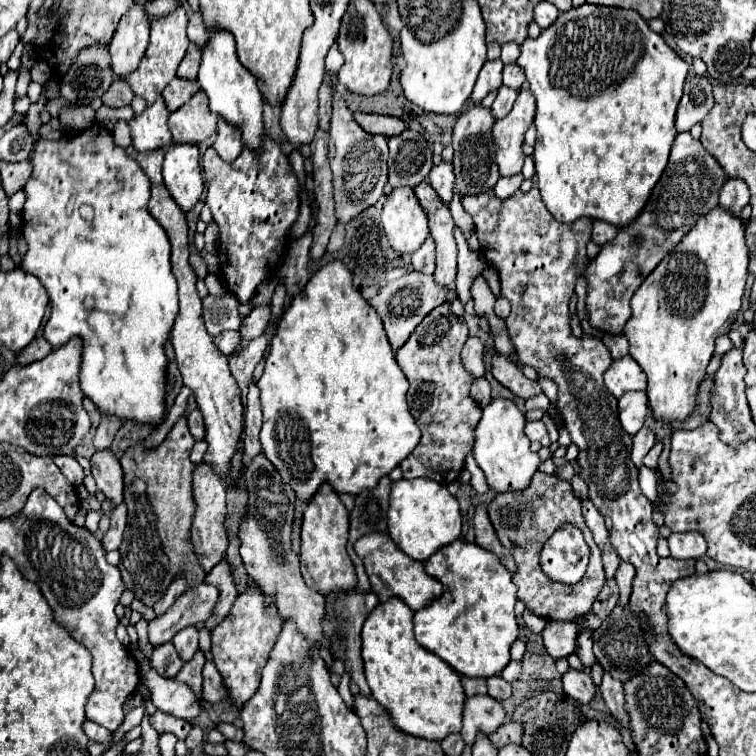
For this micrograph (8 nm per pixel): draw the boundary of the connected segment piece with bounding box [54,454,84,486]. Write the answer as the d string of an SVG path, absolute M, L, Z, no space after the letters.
M54 456L54 462L56 466L62 470L62 474L66 476L66 480L74 486L80 486L82 484L82 478L84 478L84 472L82 472L82 466L74 460L74 456Z

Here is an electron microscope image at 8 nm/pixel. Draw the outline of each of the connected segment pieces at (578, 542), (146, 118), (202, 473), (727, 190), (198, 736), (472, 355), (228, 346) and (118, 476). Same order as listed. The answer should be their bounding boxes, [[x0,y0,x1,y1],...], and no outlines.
[[540,524,590,584],[128,98,172,152],[192,464,228,572],[720,178,750,216],[186,726,204,750],[462,336,484,376],[214,330,240,356],[92,450,124,508]]

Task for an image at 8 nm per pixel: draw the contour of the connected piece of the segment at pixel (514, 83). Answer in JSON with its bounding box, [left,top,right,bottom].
[504,64,524,90]

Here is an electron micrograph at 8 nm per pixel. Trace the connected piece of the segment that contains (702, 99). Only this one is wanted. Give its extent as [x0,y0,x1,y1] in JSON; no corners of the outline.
[676,76,712,132]

